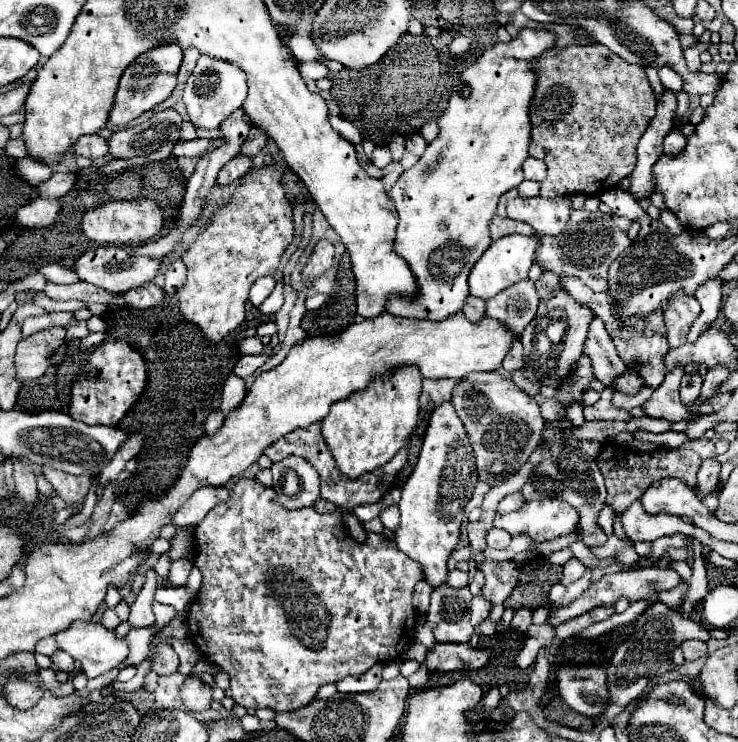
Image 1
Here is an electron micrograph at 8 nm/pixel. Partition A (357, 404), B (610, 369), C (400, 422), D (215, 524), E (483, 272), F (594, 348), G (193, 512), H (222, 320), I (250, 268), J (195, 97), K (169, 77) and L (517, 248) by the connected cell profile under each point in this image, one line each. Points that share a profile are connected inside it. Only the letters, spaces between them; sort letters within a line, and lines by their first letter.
A C
B F
D
E L
G
H I
J
K

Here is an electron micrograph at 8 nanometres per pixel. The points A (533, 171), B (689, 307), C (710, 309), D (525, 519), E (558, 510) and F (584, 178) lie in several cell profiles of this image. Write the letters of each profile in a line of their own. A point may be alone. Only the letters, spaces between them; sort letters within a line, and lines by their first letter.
A
B
C
D E
F

